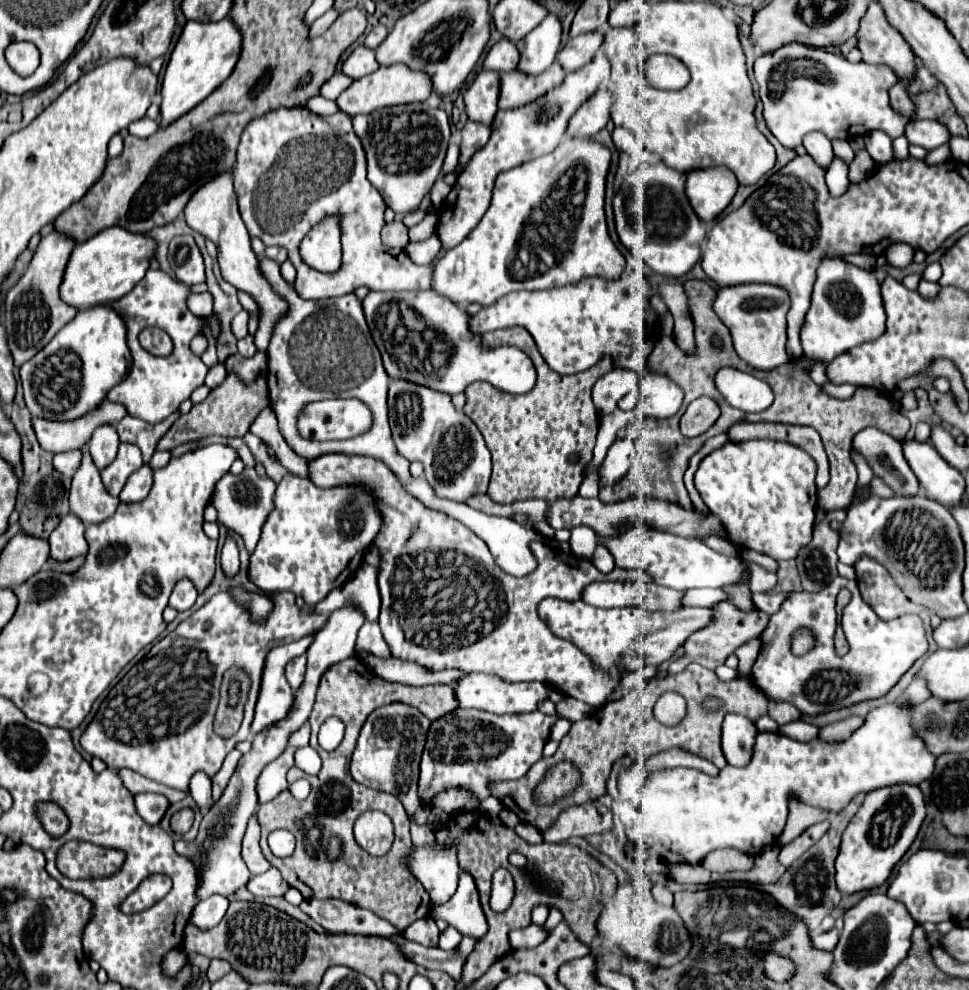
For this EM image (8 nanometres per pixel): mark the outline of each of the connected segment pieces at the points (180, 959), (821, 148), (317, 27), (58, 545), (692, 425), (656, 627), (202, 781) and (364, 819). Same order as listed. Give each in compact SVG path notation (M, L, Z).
M172 950L166 958L164 958L164 970L166 970L166 974L176 974L182 966L186 964L186 954L184 954L184 950Z
M818 132L808 134L808 136L804 138L804 148L806 148L806 152L814 158L814 162L818 162L820 168L828 170L828 166L830 166L832 160L834 160L834 152L832 152L830 140L828 140L824 134L818 134Z
M330 8L320 20L316 20L316 22L312 24L312 32L310 32L310 34L312 34L312 36L320 36L320 34L338 18L338 14L340 14L340 12L338 12L336 8Z
M72 514L62 518L58 528L50 534L50 556L56 562L66 562L76 556L86 556L88 554L88 542L84 538L84 522L78 522Z
M702 396L702 398L694 400L680 420L682 434L684 436L698 436L698 434L706 432L716 422L718 412L720 412L720 406L712 398Z
M546 598L540 606L540 614L556 636L572 640L582 652L594 658L598 668L604 670L624 670L624 666L620 666L624 656L640 656L646 664L662 664L684 646L690 634L714 622L714 612L710 608L684 606L676 612L648 612L634 606L602 610L584 602L558 602L556 598Z
M194 774L194 778L190 780L190 794L200 812L206 812L212 806L212 790L206 774Z
M364 812L360 818L354 822L354 832L374 832L372 838L390 838L394 836L392 832L392 822L384 812Z

